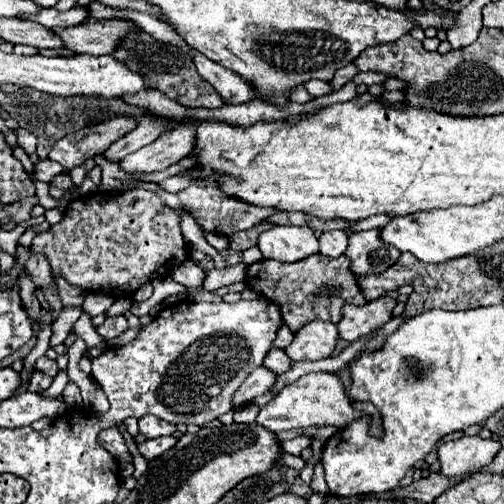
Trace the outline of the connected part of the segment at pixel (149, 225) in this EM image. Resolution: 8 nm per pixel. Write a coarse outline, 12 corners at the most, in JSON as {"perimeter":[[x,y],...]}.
{"perimeter":[[144,188],[72,200],[32,250],[84,292],[132,296],[188,258]]}

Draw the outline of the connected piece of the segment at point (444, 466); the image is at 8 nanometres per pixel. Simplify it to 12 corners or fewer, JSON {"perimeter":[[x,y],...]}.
{"perimeter":[[462,436],[438,448],[440,474],[466,476],[488,466],[500,442]]}

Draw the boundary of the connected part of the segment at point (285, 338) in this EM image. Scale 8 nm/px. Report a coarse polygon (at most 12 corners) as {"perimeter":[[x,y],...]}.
{"perimeter":[[283,323],[277,333],[273,346],[287,348],[294,335]]}

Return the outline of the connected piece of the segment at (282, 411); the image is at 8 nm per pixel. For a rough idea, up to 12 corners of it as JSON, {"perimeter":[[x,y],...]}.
{"perimeter":[[314,372],[260,408],[268,432],[348,428],[366,414],[336,374]]}

